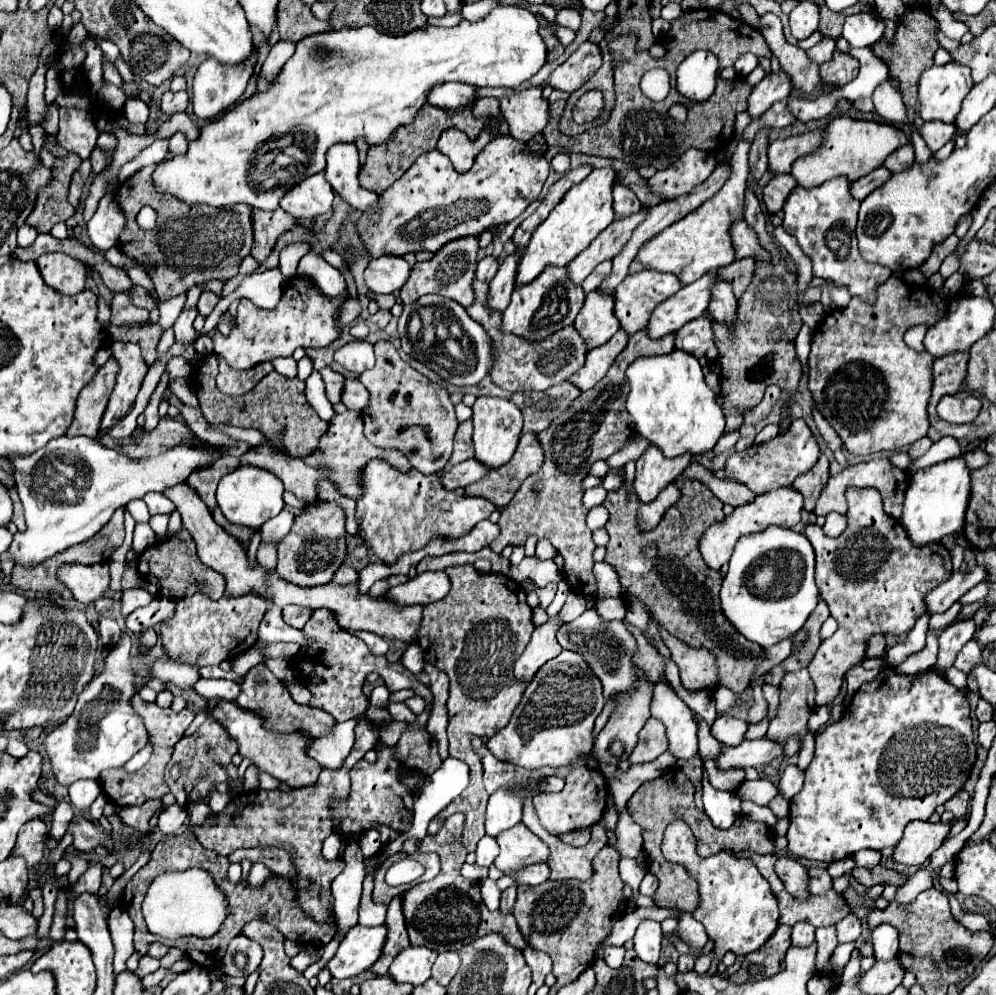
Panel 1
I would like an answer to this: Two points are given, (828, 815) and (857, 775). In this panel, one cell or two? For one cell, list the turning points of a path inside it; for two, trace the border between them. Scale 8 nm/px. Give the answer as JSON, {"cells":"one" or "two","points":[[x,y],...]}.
{"cells":"one","points":[[843,796]]}

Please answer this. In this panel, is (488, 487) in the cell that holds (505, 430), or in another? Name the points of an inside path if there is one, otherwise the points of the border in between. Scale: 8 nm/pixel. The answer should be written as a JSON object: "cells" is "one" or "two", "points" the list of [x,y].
{"cells":"two","points":[[490,469],[500,468],[511,460],[522,435]]}

